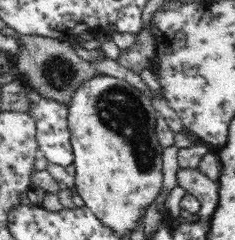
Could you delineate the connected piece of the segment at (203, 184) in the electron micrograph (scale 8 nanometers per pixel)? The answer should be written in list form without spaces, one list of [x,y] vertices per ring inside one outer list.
[[[182,169],[177,171],[177,179],[182,189],[187,190],[201,203],[198,217],[213,217],[218,207],[219,182],[214,182],[194,169]]]

